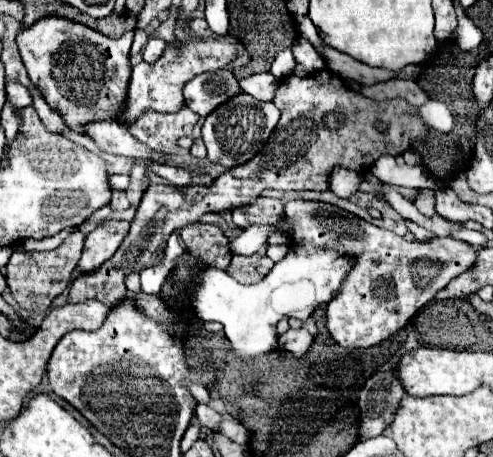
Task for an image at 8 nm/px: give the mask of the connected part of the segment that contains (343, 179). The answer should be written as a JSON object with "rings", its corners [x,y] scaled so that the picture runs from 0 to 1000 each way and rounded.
{"rings":[[[677,363],[669,376],[665,407],[686,433],[710,433],[726,416],[730,398],[734,398],[734,385],[726,376],[702,372],[694,363]]]}

